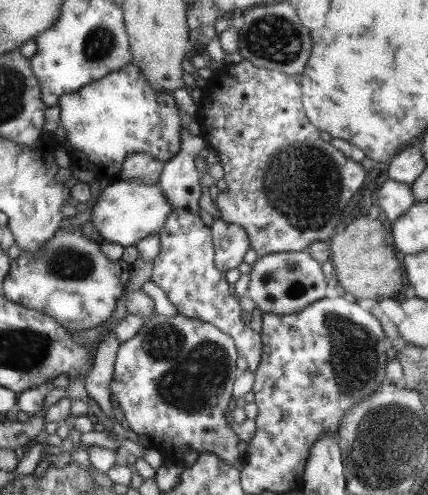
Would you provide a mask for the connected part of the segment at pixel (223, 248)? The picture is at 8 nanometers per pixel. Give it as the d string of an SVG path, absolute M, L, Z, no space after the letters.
M214 219L210 226L213 240L213 262L223 273L242 262L244 252L250 248L245 229L223 219Z

